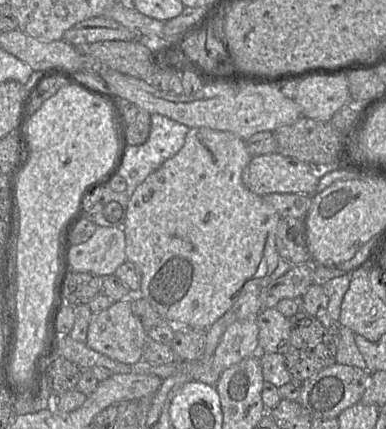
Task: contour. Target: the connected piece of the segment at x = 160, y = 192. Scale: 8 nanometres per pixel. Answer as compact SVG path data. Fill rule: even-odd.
M193 127L189 129L185 138L185 143L183 147L181 148L181 150L175 156L167 159L157 170L149 174L146 177L146 179L140 185L137 186L133 195L129 198L128 208L126 211L126 219L123 225L123 231L125 233L125 238L126 238L126 247L125 247L126 260L133 263L135 266L137 266L141 272L140 290L139 290L138 295L133 295L133 296L141 296L146 301L148 301L152 305L152 307L162 316L162 318L168 324L174 327L192 327L194 329L207 330L220 317L222 317L241 296L243 296L245 293L247 293L248 291L252 289L259 289L266 281L268 281L270 279L271 274L273 273L273 271L276 269L278 265L280 256L277 252L277 248L275 244L275 235L276 235L276 229L281 217L277 213L277 211L274 209L274 207L268 204L262 196L259 196L251 192L249 189L247 189L242 181L242 172L245 169L245 167L249 164L252 157L253 156L248 152L246 148L245 141L239 136L235 135L234 133L228 132L228 131L214 130L208 127Z

